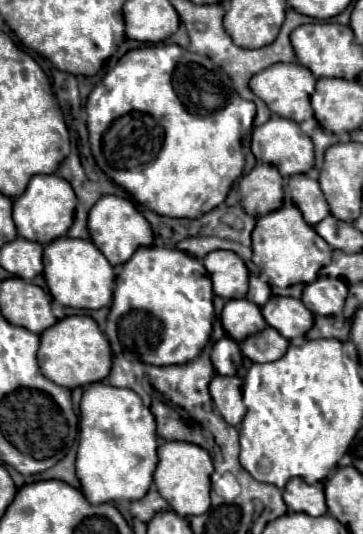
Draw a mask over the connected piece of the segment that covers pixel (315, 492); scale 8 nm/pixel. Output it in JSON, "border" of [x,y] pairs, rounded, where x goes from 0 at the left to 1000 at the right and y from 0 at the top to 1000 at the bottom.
{"border":[[[810,893],[788,904],[782,938],[799,957],[848,961],[854,968],[882,968],[904,957],[898,942],[893,942],[893,912],[848,908],[821,893]]]}

